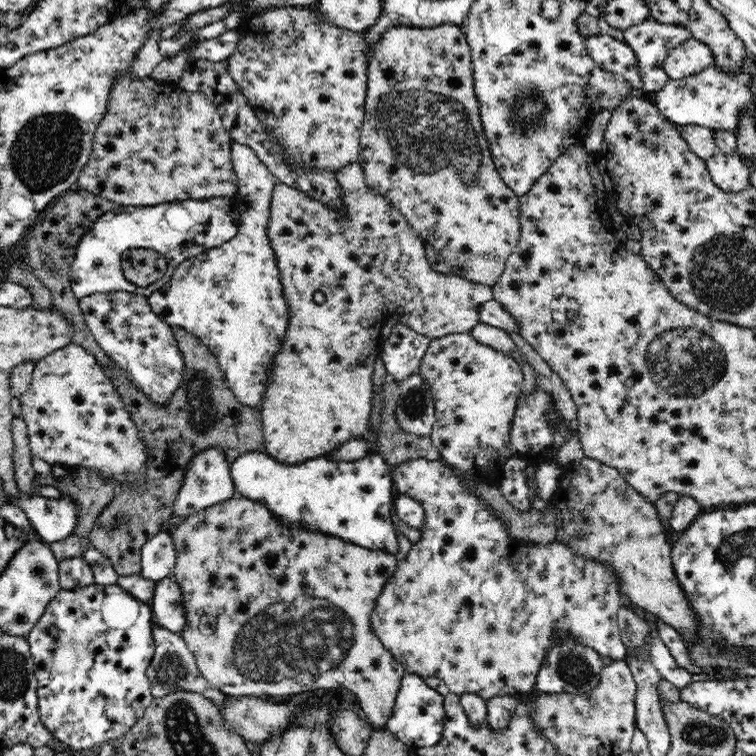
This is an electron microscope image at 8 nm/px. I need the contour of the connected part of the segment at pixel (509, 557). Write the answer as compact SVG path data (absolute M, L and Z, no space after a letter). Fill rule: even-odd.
M470 332L454 333L431 340L426 354L420 360L418 375L422 375L422 382L430 387L430 392L434 397L436 422L430 435L433 445L439 450L442 462L427 458L415 458L392 467L396 490L417 500L424 507L425 518L420 539L412 546L408 556L399 562L394 575L386 582L382 595L375 601L375 608L371 615L374 634L382 641L386 650L394 655L394 659L402 664L407 673L421 676L422 679L440 678L448 686L449 693L458 696L465 693L476 694L484 700L497 698L498 695L522 698L527 694L534 693L538 670L546 658L547 649L552 646L555 630L569 633L569 636L576 636L581 644L593 648L600 656L610 656L612 661L624 661L627 656L626 645L622 640L622 628L617 623L617 615L621 608L620 598L622 598L623 592L620 592L619 579L618 576L615 576L611 565L595 563L595 560L584 560L582 556L576 556L570 548L560 544L558 539L555 539L552 544L536 544L535 541L512 538L508 528L502 523L502 519L496 517L494 509L490 505L486 505L484 500L474 495L466 487L468 480L497 486L500 474L502 474L502 466L506 464L506 460L512 457L510 456L510 447L506 447L506 444L507 437L510 436L510 422L514 418L514 408L518 406L518 398L521 394L520 384L524 380L519 363L512 356L506 356L504 352L478 343Z

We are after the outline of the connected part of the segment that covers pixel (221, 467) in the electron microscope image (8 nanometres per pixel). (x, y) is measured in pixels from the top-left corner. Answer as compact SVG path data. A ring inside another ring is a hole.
M216 447L204 450L196 456L192 460L192 466L185 472L185 479L182 481L182 486L174 503L173 514L187 517L237 496L230 474L230 465L226 455L222 454L222 451Z

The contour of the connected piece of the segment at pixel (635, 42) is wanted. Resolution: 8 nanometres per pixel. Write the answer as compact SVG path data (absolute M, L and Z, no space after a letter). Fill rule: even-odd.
M650 16L650 18L642 21L640 24L635 24L623 31L623 39L630 48L633 48L638 62L638 73L641 74L643 92L659 92L669 82L669 77L664 69L664 61L668 53L685 40L692 38L690 32L686 32L684 28L670 28L664 26Z

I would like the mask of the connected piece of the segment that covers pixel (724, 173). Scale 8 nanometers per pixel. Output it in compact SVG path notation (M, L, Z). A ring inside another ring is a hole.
M715 152L708 160L705 160L711 179L714 184L718 185L724 192L740 192L742 189L750 187L749 176L753 168L752 158L741 156L740 152L732 152L730 156L726 153Z

